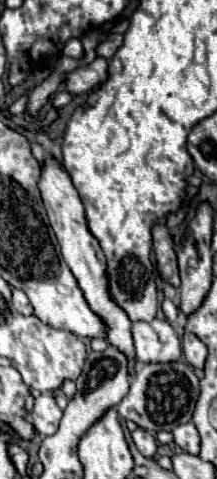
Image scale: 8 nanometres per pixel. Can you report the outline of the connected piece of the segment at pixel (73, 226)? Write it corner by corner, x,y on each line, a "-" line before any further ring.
47,155
43,159
41,175
39,175
39,191
41,191
41,199
43,199
43,205
47,209
51,227
53,227
57,239
59,239
65,263
69,265
69,269
75,275
81,291
85,293
85,299
87,299
89,307
107,323
107,339
109,339
109,343
119,347
129,357
129,371
133,375
135,373
135,359
133,359
131,321
125,315
125,311
121,307
117,307
113,303
113,299
109,297
107,277
105,277
105,255
103,255
99,243
97,243
97,239
87,229
83,203
79,199
79,193
77,193
73,181
71,181
69,173
63,169
63,165
53,155

